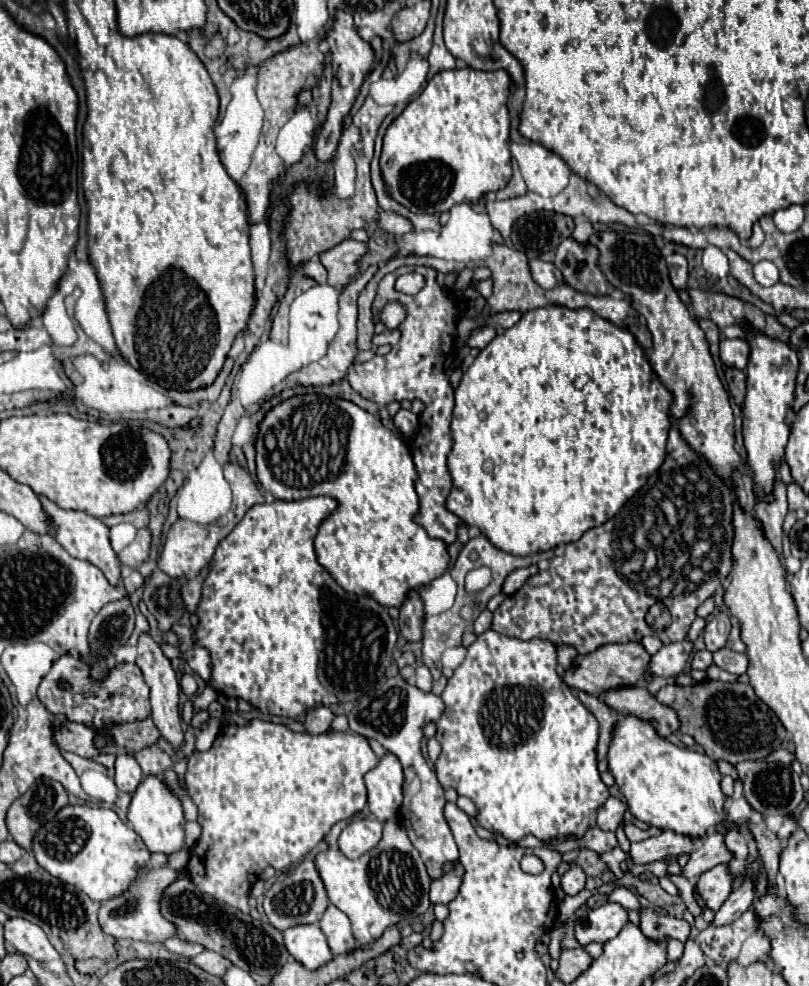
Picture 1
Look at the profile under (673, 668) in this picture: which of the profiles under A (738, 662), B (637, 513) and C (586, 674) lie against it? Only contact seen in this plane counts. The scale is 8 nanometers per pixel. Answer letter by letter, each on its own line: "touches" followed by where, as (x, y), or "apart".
A: apart
B: touches (674, 641)
C: touches (647, 664)

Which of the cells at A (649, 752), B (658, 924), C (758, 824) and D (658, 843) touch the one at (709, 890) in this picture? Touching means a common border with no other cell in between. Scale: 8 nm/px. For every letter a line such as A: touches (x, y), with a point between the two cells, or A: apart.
A: touches (730, 871)
B: apart
C: apart
D: apart

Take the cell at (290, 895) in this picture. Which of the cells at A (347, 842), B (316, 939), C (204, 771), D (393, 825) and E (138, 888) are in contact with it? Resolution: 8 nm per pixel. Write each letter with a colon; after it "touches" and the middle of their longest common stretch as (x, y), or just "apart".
A: apart
B: touches (300, 923)
C: touches (301, 860)
D: touches (321, 880)
E: apart

